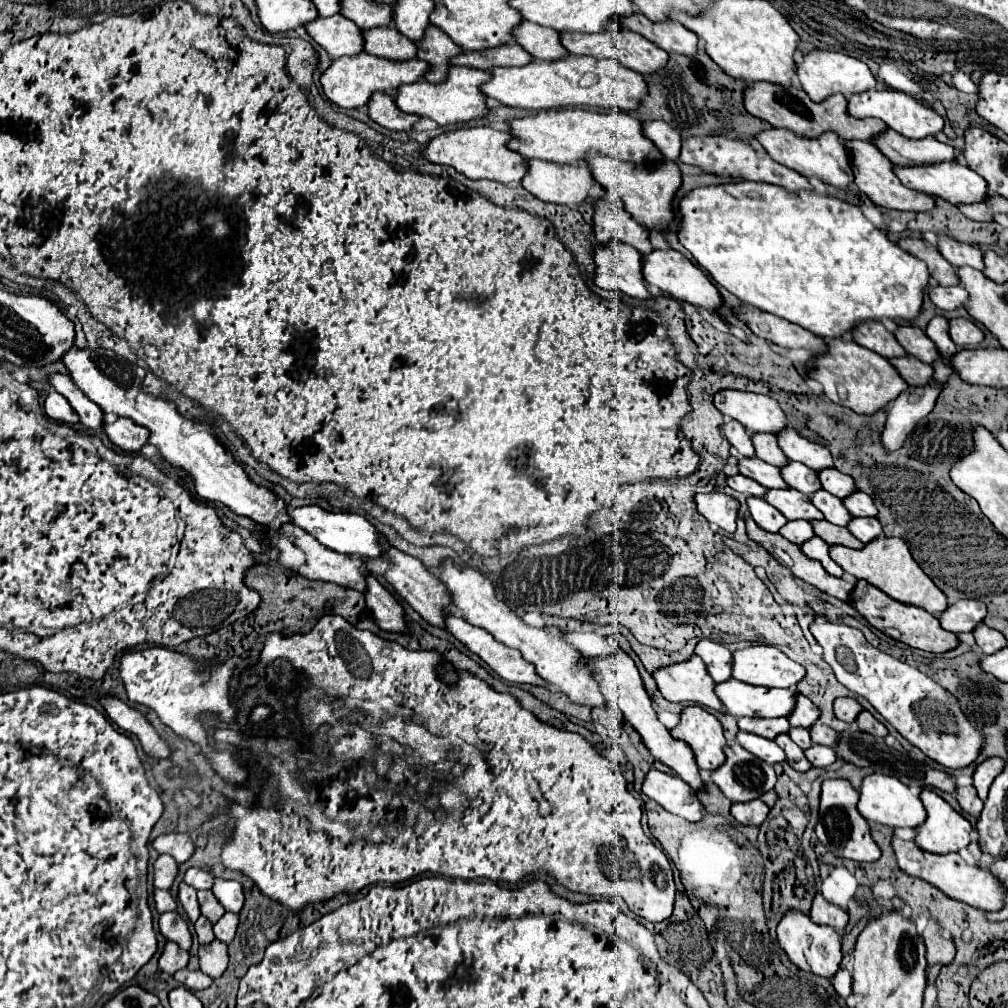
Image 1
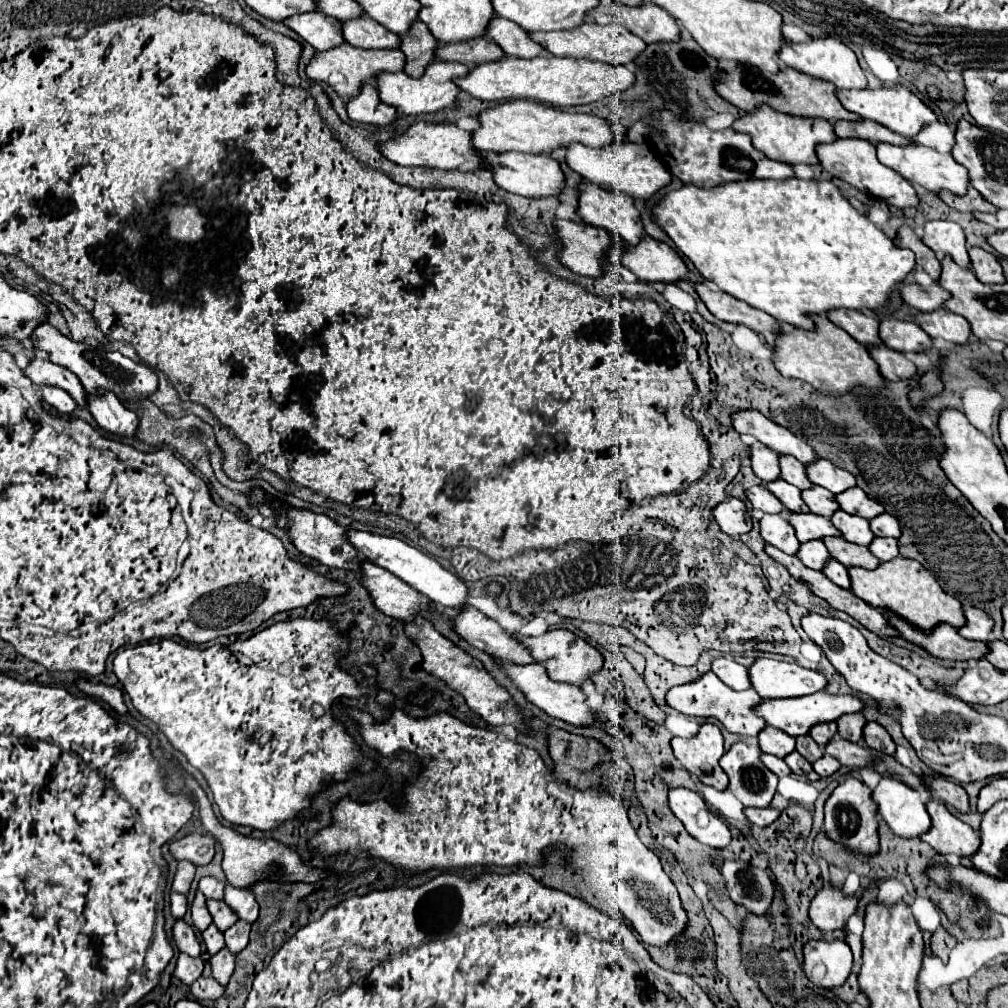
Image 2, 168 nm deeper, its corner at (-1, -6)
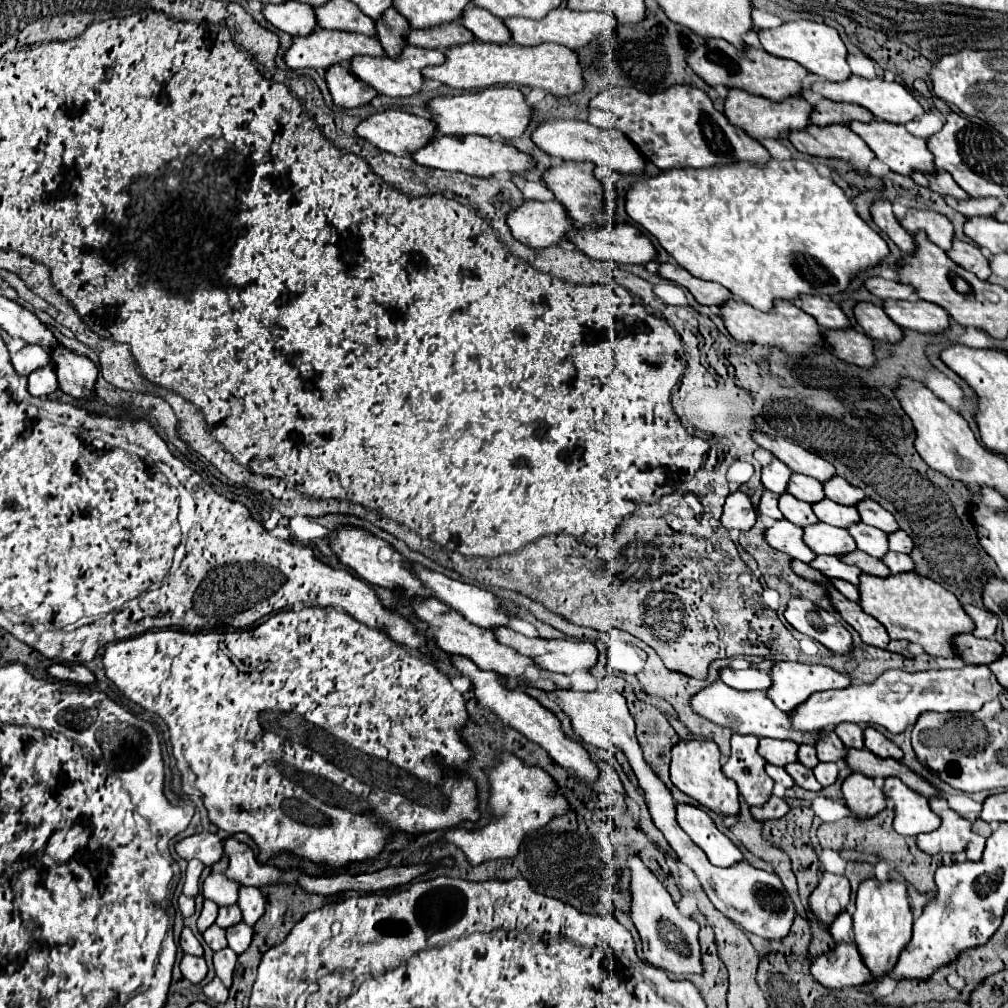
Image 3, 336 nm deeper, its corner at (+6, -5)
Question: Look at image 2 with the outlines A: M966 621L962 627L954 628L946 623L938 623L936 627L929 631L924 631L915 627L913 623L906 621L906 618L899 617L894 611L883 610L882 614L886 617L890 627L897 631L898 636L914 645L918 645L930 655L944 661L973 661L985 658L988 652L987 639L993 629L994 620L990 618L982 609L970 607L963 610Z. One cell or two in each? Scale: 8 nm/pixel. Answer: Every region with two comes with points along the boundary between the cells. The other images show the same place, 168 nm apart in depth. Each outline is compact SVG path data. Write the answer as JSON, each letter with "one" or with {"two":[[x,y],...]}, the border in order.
{"A":{"two":[[956,628],[955,630],[963,637],[986,642]]}}

